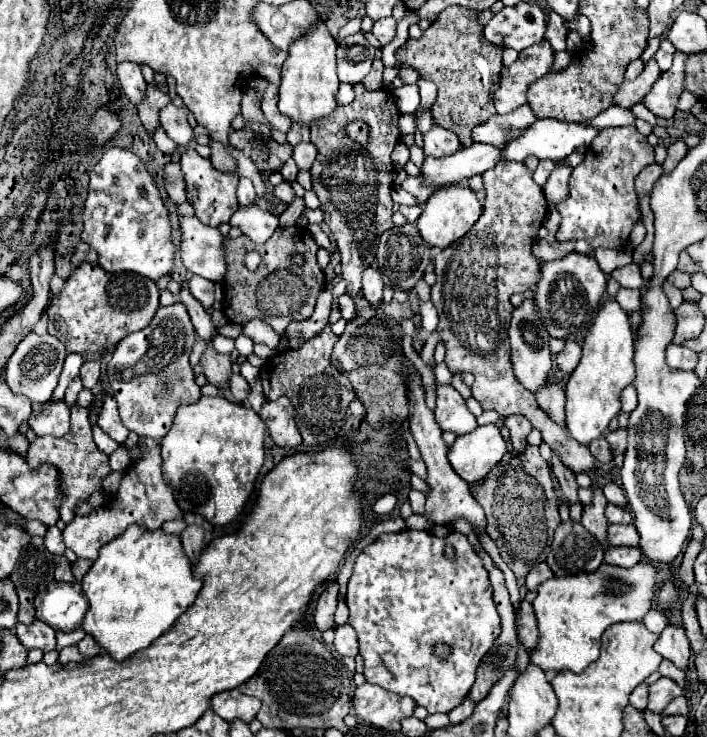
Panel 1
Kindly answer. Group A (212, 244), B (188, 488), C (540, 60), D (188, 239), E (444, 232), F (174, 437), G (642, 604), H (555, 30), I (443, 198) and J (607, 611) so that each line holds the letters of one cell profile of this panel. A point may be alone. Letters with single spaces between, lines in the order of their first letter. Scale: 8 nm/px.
A D
B F
C
E I
G J
H

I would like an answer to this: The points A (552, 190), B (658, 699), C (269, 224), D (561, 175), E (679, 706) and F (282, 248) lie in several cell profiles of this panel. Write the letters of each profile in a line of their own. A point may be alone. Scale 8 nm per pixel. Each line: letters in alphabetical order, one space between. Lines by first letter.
A D
B
C
E
F

